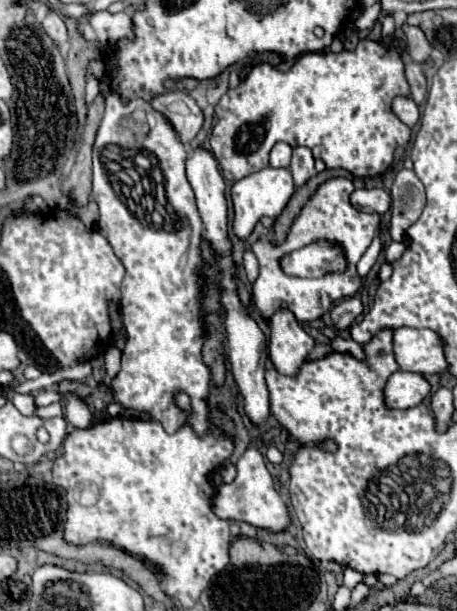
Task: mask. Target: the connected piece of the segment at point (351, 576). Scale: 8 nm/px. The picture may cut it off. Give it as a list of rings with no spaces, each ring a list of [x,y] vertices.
[[[345,567],[343,572],[343,583],[346,585],[351,591],[354,587],[362,580],[362,574],[358,571]]]

